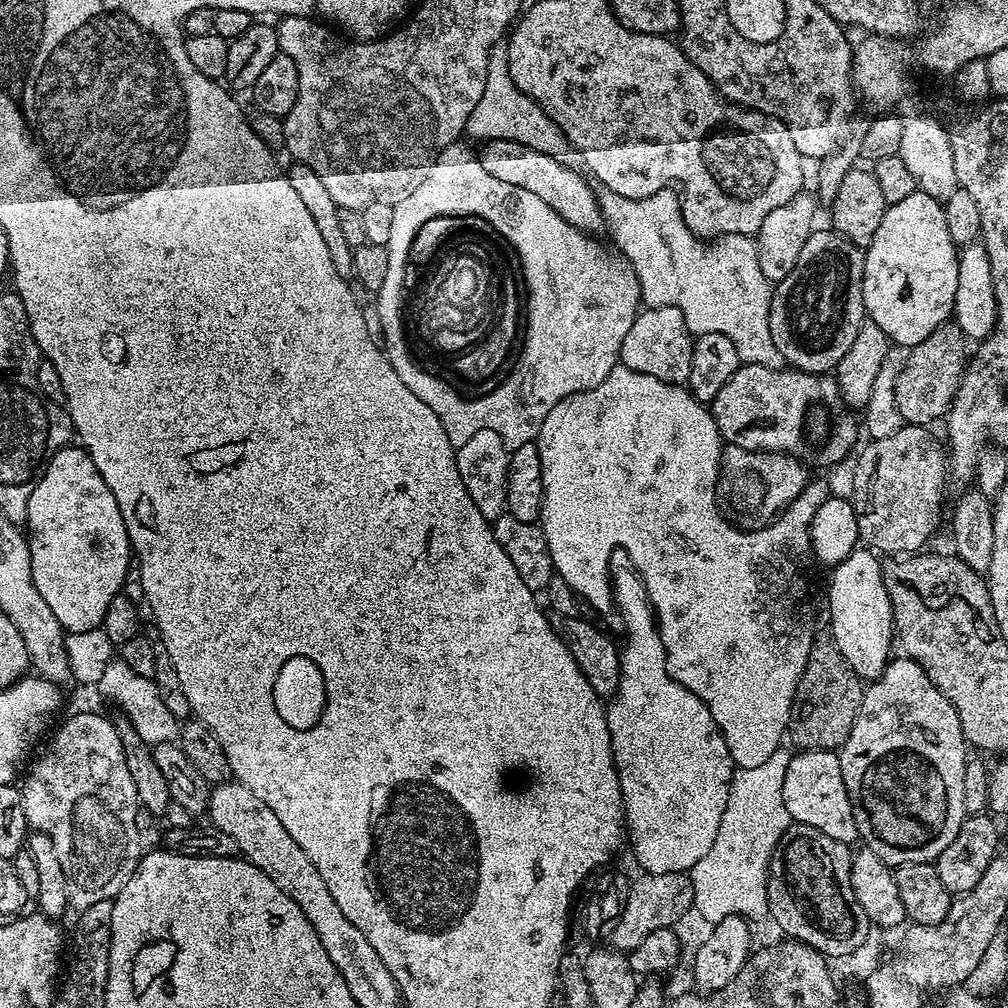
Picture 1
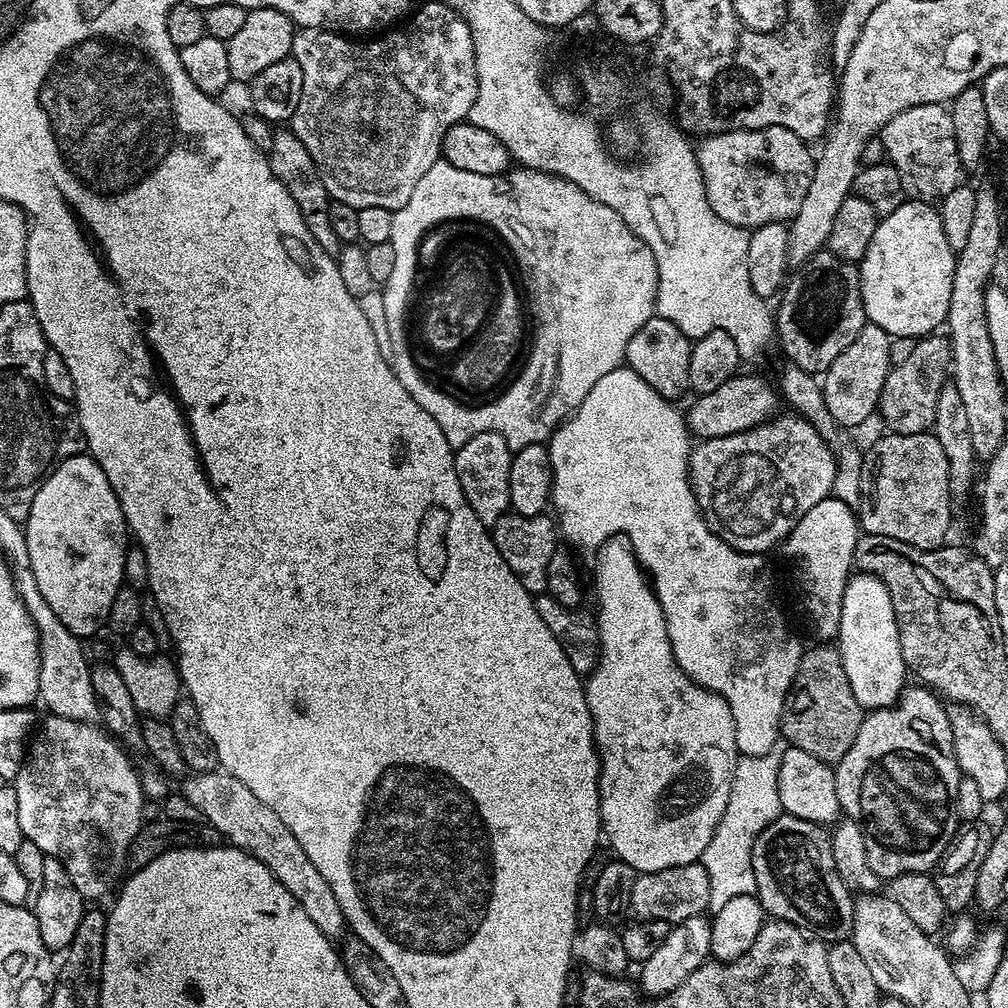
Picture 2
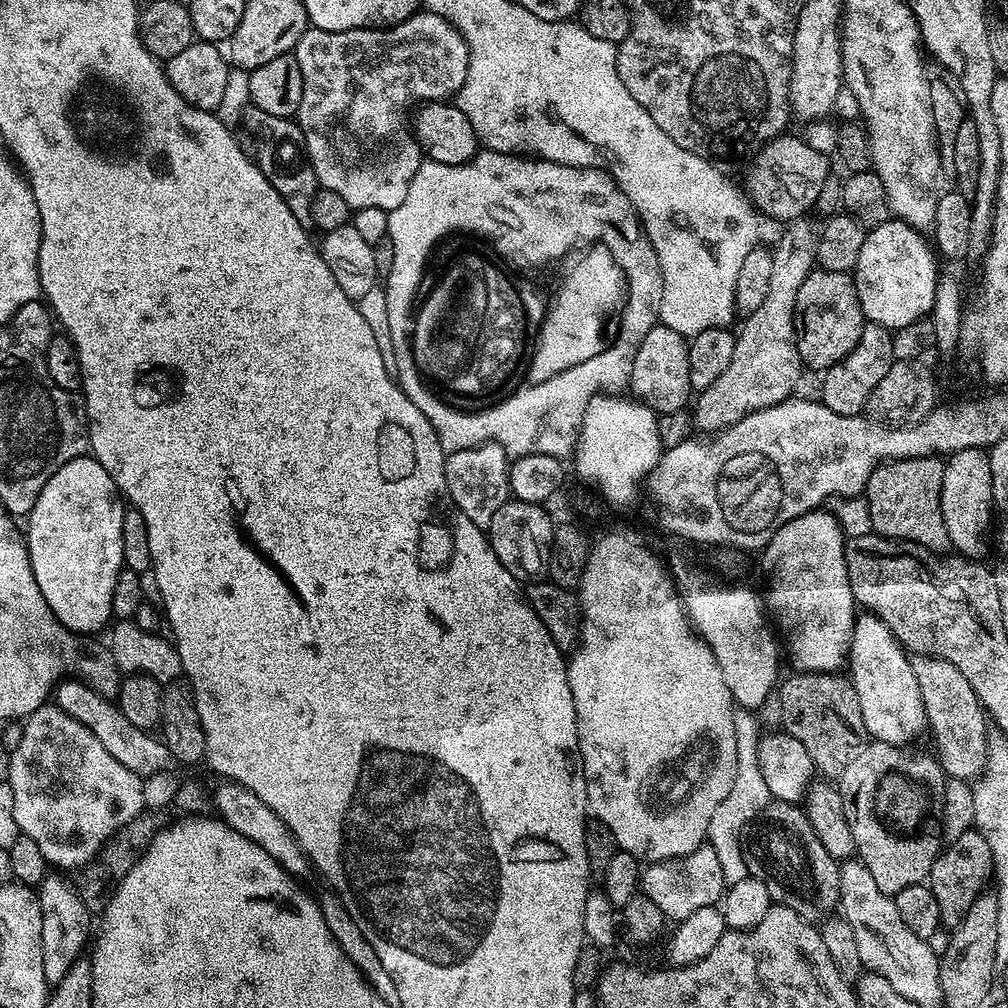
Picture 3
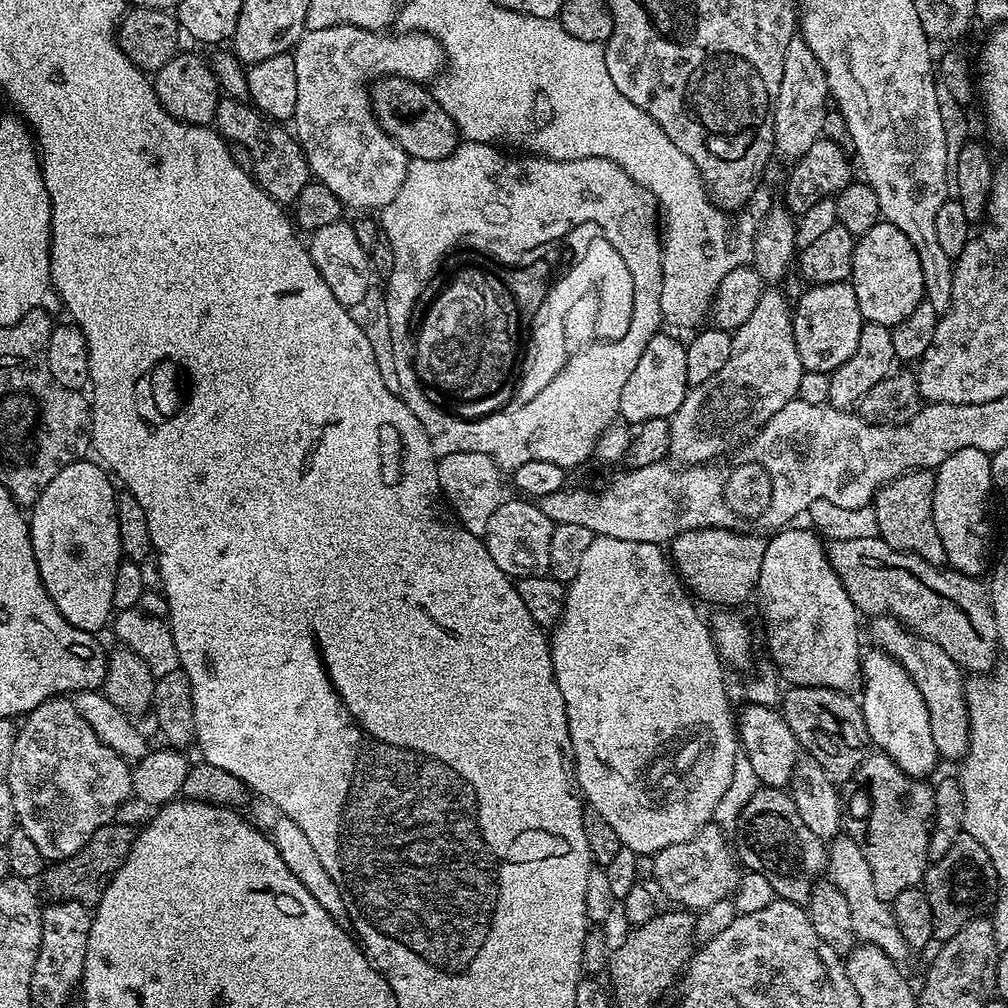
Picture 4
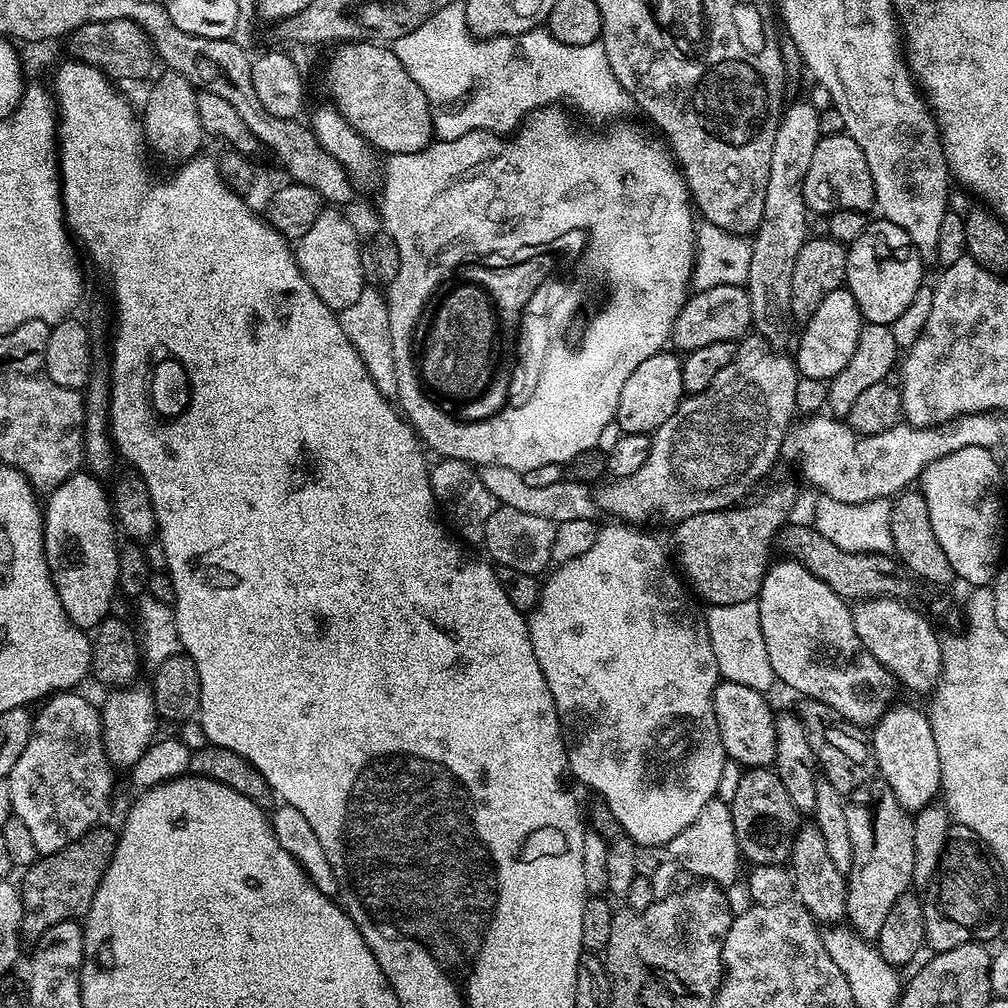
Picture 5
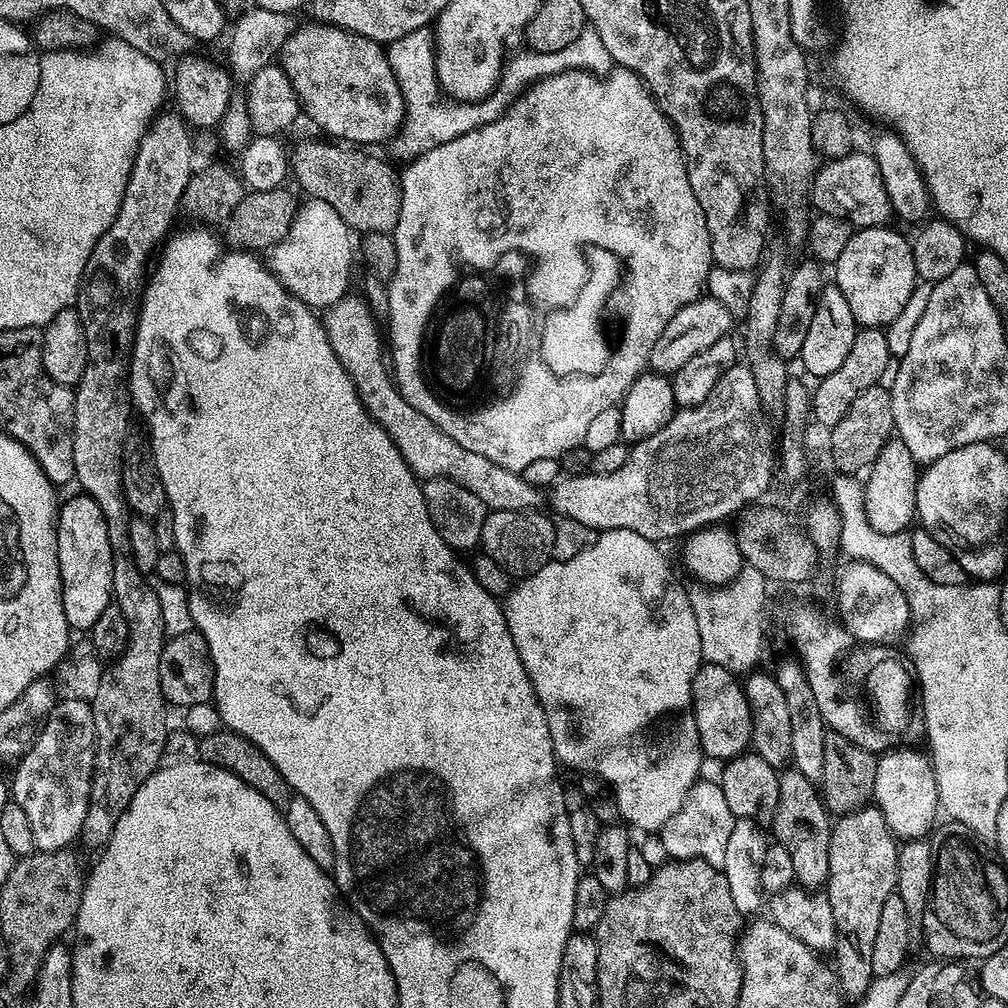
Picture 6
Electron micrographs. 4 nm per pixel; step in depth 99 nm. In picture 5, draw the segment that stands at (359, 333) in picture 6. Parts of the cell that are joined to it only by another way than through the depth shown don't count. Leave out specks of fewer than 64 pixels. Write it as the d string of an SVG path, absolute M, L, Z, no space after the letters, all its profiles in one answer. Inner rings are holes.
M493 464L481 467L479 474L482 482L486 482L486 490L494 494L497 505L522 510L522 514L535 514L538 518L546 518L555 525L570 522L573 518L597 519L598 500L589 485L561 478L558 482L554 482L554 486L530 486L526 483L524 473Z

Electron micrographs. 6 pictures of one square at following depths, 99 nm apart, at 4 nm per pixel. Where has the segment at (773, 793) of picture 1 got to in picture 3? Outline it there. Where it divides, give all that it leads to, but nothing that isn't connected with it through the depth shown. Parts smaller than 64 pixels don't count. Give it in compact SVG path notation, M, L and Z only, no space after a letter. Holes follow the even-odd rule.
M735 709L734 734L738 742L738 774L734 774L734 786L730 786L730 794L726 794L726 798L722 798L721 804L718 805L718 810L714 810L714 818L710 818L706 837L714 854L718 854L718 866L722 866L722 878L728 886L749 877L744 861L742 837L748 825L772 800L770 790L766 786L766 777L762 775L762 766L758 762L762 728L757 717L749 709Z

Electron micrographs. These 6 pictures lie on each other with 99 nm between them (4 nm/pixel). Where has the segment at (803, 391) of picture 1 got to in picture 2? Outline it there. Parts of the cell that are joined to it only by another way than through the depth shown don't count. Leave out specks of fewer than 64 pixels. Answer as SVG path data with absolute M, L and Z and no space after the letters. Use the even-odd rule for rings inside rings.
M737 374L731 376L718 390L710 390L710 394L702 394L693 399L693 404L686 408L686 419L688 422L689 433L700 440L709 440L710 438L722 438L730 434L745 432L751 428L756 428L759 424L766 424L777 415L776 400L778 404L778 392L775 387L771 388L760 376L743 376Z

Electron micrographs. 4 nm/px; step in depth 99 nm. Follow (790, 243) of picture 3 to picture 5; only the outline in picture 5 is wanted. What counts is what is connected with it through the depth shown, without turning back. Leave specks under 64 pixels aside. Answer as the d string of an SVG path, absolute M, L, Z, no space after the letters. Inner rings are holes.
M749 334L739 341L736 349L736 356L729 364L722 366L722 370L718 370L714 382L710 382L710 386L706 386L706 390L694 392L685 395L680 401L678 410L674 410L674 414L670 414L670 418L666 418L666 422L662 422L662 426L658 426L658 430L651 433L652 445L650 446L650 454L646 458L646 462L642 462L642 470L637 470L636 473L629 476L621 476L613 479L612 484L605 483L604 489L598 492L598 504L601 509L604 508L608 512L613 512L613 517L617 519L633 522L635 525L643 525L643 520L648 520L651 516L661 516L664 520L672 520L671 522L679 522L686 518L690 518L694 514L702 514L704 511L718 511L733 507L737 502L743 501L748 491L775 466L776 460L781 459L780 451L782 450L782 442L788 429L794 423L794 417L797 415L795 406L795 391L798 387L800 376L796 370L795 359L791 355L785 354L783 351L772 347L768 341L762 339L755 334Z

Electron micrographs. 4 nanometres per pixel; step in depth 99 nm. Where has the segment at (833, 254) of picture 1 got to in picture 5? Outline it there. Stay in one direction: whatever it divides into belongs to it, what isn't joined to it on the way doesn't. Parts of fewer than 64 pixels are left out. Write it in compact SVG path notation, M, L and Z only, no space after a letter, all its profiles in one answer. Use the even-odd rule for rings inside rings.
M848 287L834 290L834 294L826 294L818 310L814 310L812 317L803 325L800 345L794 351L797 373L806 379L833 380L838 370L844 369L846 362L850 362L854 346L858 346L858 334L865 323L858 302L854 302L854 294L850 294Z

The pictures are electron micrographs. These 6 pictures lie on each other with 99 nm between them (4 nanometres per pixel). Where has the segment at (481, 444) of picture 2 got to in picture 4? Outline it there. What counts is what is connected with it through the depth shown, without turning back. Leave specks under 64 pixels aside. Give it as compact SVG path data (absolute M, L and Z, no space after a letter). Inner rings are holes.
M446 454L439 457L436 465L441 493L455 519L470 534L483 538L486 526L490 526L490 518L494 510L505 499L504 484L500 481L502 469L486 454Z

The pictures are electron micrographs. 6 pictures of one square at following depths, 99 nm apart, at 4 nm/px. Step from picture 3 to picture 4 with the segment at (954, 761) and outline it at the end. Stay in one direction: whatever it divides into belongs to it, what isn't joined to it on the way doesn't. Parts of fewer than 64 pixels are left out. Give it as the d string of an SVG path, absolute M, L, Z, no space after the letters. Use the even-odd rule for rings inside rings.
M878 616L871 621L872 640L879 651L894 658L914 678L914 686L922 690L926 710L930 714L930 735L934 738L937 757L963 761L968 753L970 734L968 733L968 698L966 676L960 665L934 642L908 631L900 621L892 616Z

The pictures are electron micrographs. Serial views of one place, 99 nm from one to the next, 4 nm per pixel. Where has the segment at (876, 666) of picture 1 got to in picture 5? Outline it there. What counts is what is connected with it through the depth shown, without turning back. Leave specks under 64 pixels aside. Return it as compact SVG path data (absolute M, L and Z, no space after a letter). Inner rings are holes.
M908 704L889 707L883 718L871 729L870 747L878 769L879 779L884 779L887 791L898 798L903 808L915 814L933 803L941 795L940 759L934 742L932 727L923 711Z

